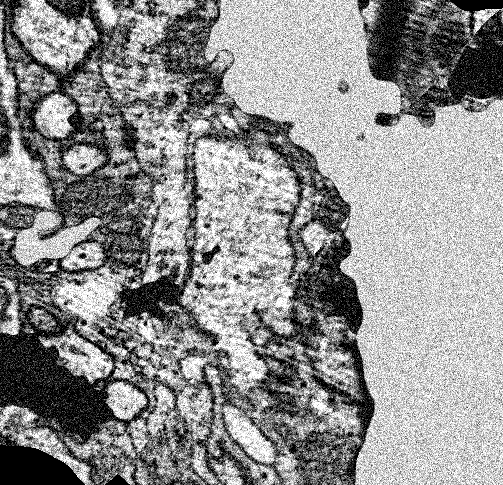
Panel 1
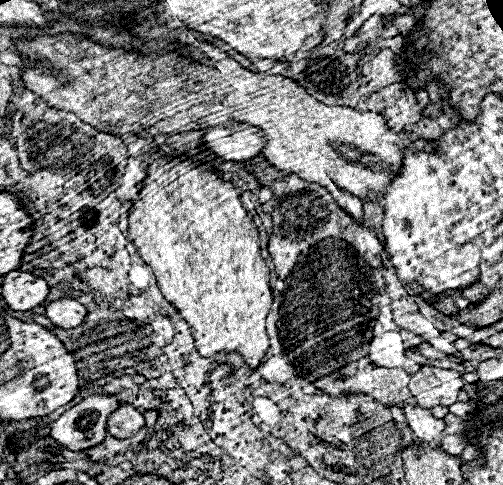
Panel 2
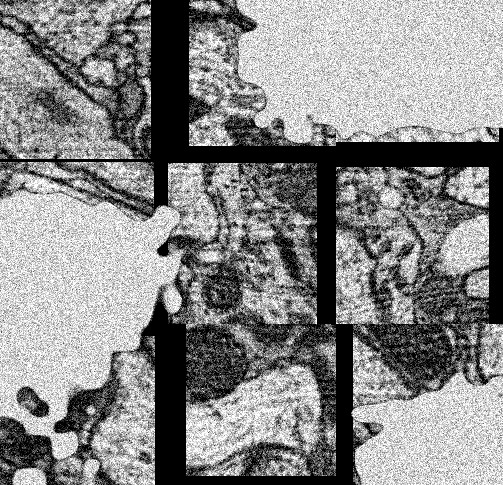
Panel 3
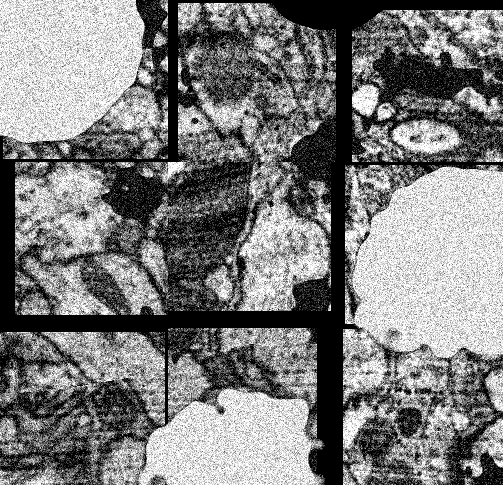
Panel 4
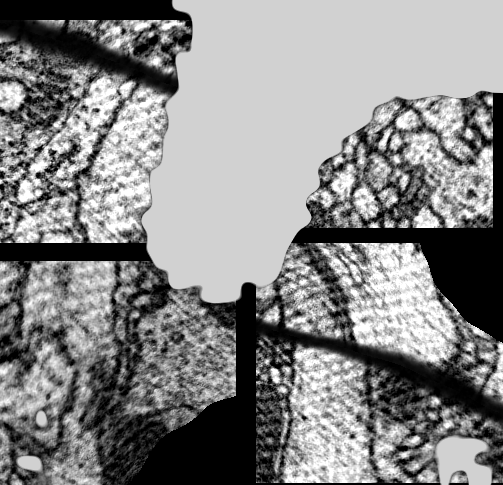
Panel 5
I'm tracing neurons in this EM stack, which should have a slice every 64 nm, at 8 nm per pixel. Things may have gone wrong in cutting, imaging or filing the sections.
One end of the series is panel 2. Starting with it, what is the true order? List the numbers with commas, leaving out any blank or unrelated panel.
2, 4, 5, 1, 3

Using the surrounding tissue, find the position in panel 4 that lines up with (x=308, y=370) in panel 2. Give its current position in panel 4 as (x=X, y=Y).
(x=235, y=168)

